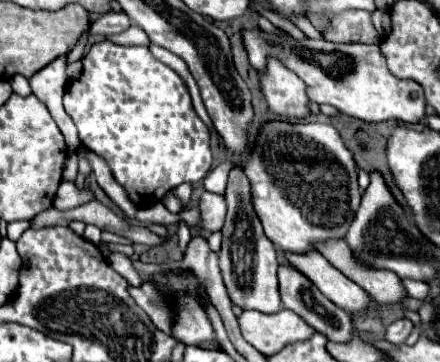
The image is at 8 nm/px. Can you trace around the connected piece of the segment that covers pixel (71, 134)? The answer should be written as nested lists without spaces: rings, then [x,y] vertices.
[[[58,57],[56,61],[52,61],[52,65],[46,65],[44,71],[36,73],[30,79],[32,85],[32,93],[48,107],[52,119],[58,123],[68,151],[74,153],[80,147],[80,139],[78,139],[78,131],[76,125],[72,123],[72,119],[68,117],[68,113],[62,107],[62,97],[66,93],[66,57]]]

